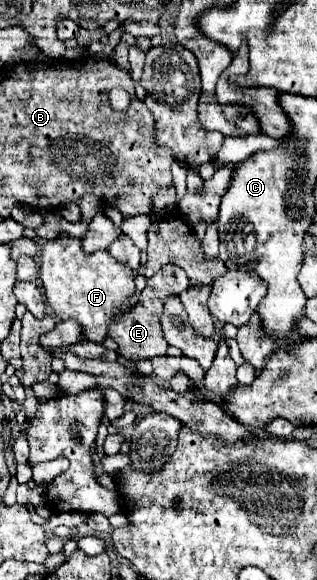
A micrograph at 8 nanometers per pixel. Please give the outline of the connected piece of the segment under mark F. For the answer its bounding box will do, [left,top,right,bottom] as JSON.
[39,232,135,342]

